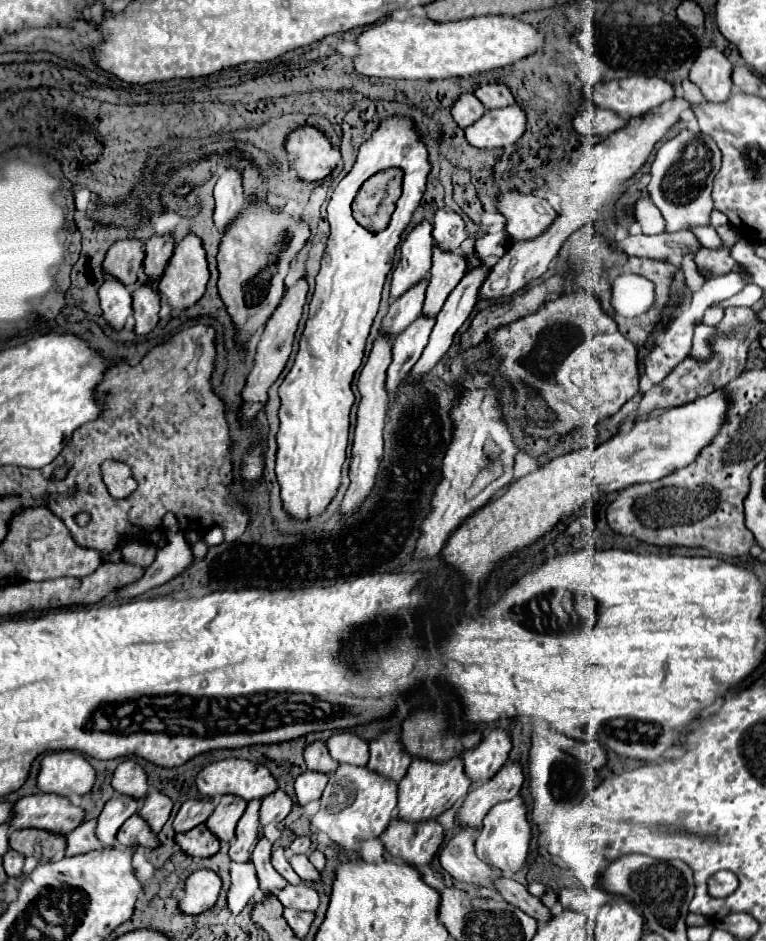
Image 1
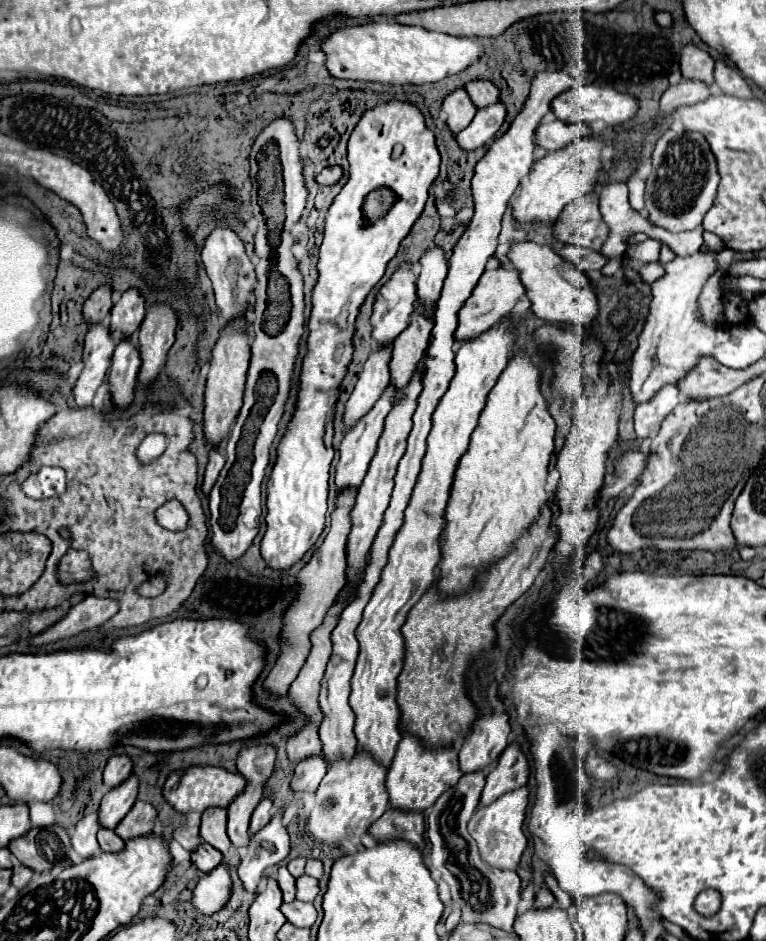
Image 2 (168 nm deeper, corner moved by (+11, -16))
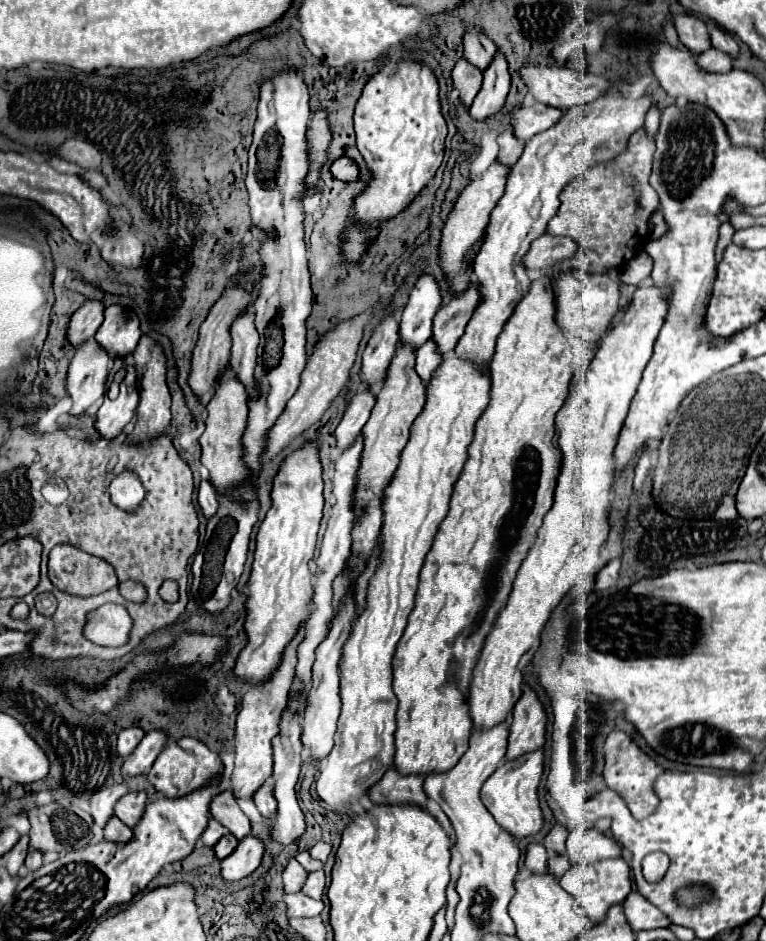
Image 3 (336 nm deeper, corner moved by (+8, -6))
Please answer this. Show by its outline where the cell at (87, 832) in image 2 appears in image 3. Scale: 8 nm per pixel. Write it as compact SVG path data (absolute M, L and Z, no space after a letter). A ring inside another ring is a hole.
M117 784L113 788L105 788L105 790L99 790L97 794L91 796L91 816L95 820L97 826L105 826L107 820L113 816L113 806L115 802L125 796L129 792L127 784Z

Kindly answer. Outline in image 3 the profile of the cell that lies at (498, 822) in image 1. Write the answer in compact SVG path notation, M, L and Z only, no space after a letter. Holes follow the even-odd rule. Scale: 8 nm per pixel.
M543 748L533 750L521 758L515 758L511 762L503 762L483 784L481 788L481 798L487 806L487 810L495 816L495 820L511 832L517 840L523 836L531 836L541 830L543 826L543 816L539 808L539 796L537 788L541 782L543 774Z

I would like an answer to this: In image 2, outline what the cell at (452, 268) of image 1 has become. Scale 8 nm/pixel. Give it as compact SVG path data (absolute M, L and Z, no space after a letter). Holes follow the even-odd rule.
M416 304L410 316L408 328L394 340L394 350L390 360L390 382L398 388L398 394L394 400L398 400L400 390L408 384L418 362L422 360L428 348L432 326L434 326L434 320L422 320L422 316L418 316L418 304Z

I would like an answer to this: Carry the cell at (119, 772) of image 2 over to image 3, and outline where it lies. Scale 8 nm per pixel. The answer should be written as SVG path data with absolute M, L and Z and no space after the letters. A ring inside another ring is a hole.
M137 726L121 730L121 734L119 734L119 742L117 742L117 750L119 750L119 754L121 754L123 758L127 758L127 756L137 748L137 744L143 740L143 736L145 736L145 732L143 732L141 728L137 728Z

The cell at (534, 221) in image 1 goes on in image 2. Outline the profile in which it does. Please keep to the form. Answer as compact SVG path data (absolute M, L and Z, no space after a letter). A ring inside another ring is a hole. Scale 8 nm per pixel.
M532 240L514 242L506 252L508 262L522 274L522 284L526 286L526 296L532 302L532 312L548 322L566 322L574 326L592 324L598 312L596 294L584 272L574 268L568 260L562 260L548 244L536 244Z

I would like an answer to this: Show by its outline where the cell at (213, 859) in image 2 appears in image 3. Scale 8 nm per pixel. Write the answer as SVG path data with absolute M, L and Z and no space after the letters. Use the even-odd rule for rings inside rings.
M225 834L219 842L217 842L217 846L215 846L215 854L217 854L217 858L227 858L235 848L237 848L237 844L239 844L239 840L233 836L233 834Z

